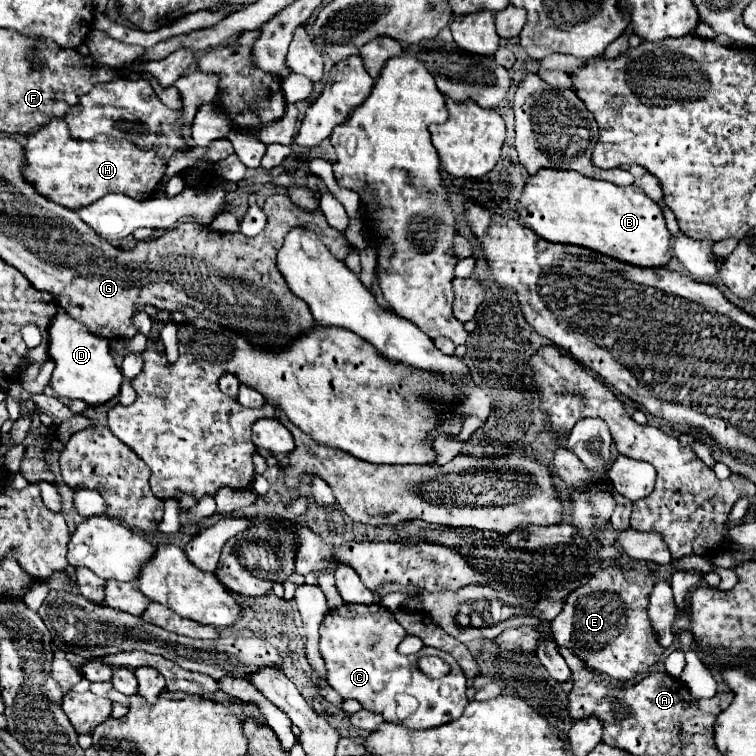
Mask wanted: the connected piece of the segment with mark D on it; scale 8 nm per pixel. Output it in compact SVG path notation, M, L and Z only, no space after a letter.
M60 312L50 326L50 356L56 360L56 370L52 374L50 386L60 398L80 398L90 406L104 404L120 392L124 374L116 366L108 340L90 334L82 324L72 320L66 312Z

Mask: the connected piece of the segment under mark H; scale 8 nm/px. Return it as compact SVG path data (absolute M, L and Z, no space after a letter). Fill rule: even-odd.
M52 118L46 126L28 136L28 142L24 146L28 168L24 172L24 178L34 182L38 192L66 208L92 204L108 192L124 192L126 196L132 196L136 200L152 198L166 170L166 164L162 160L156 160L152 152L138 150L134 144L128 144L128 150L124 152L119 148L119 143L127 143L126 138L115 141L99 135L94 139L76 140L70 136L70 128L64 118ZM98 137L107 141L94 140Z

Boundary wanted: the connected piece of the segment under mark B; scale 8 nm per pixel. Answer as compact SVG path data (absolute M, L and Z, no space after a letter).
M540 168L536 174L528 176L522 196L516 204L516 212L518 212L518 220L524 226L528 226L538 236L550 242L586 246L590 250L614 256L622 262L636 264L636 266L652 266L652 268L666 266L672 258L672 248L670 248L672 236L668 234L668 228L664 224L662 210L636 186L616 186L612 182L588 178L576 170Z

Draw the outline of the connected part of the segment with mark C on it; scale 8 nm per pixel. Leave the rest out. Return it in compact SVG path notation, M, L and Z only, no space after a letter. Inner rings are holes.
M348 604L348 606L342 606L340 610L328 612L324 616L324 622L320 624L320 654L326 662L330 686L342 698L356 698L366 710L382 714L384 720L400 722L414 730L442 726L442 724L448 724L448 722L460 718L460 714L464 712L464 708L468 704L468 698L466 698L466 676L460 670L460 666L456 664L456 660L452 656L448 656L448 652L442 652L442 650L430 648L430 646L424 646L416 654L402 656L402 654L398 654L396 646L404 640L404 636L406 636L406 630L396 622L392 612L388 608L384 608L382 604L370 604L370 606ZM422 656L440 656L442 660L446 660L450 664L450 674L440 680L428 678L418 668L418 660Z

